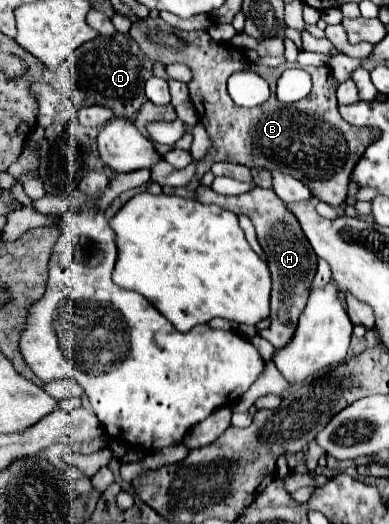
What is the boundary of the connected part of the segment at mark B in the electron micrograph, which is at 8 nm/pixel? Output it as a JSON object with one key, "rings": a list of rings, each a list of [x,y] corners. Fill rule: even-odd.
{"rings":[[[141,19],[133,23],[129,35],[139,43],[141,49],[147,51],[151,61],[161,61],[161,63],[185,63],[193,71],[193,79],[189,83],[189,93],[191,101],[209,133],[211,139],[211,149],[207,151],[205,159],[197,163],[197,175],[187,187],[163,187],[163,193],[167,195],[179,195],[185,199],[193,199],[191,195],[199,183],[201,177],[211,169],[215,161],[235,161],[247,167],[263,167],[267,171],[281,169],[305,183],[311,193],[319,201],[329,203],[331,207],[339,207],[345,197],[347,197],[347,183],[351,177],[351,171],[363,151],[373,143],[369,127],[353,127],[349,125],[341,115],[339,115],[339,105],[335,99],[335,89],[337,81],[333,77],[333,71],[329,67],[307,67],[311,79],[313,79],[313,89],[311,93],[293,103],[293,105],[281,105],[275,97],[275,85],[279,75],[285,71],[283,67],[277,69],[267,69],[267,67],[255,67],[251,61],[245,59],[243,53],[233,49],[229,43],[217,43],[209,37],[207,31],[181,31],[179,35],[183,37],[183,49],[167,49],[165,45],[153,41],[149,35],[151,31],[167,31],[169,27],[161,19]],[[253,69],[261,77],[267,79],[271,87],[271,99],[263,103],[261,107],[245,109],[233,103],[233,99],[227,93],[227,77],[233,71],[245,71]]]}

